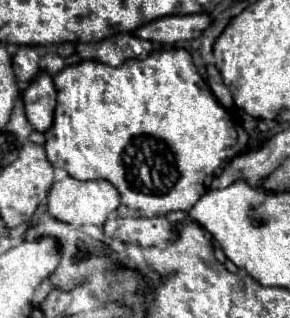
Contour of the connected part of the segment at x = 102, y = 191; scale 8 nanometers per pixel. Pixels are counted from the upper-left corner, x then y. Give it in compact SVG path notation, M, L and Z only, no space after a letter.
M55 168L55 181L49 194L47 194L47 212L67 224L73 226L83 226L83 224L105 224L107 216L117 212L121 204L121 196L117 188L107 182L107 180L89 180L89 182L79 182L71 178L67 172Z

